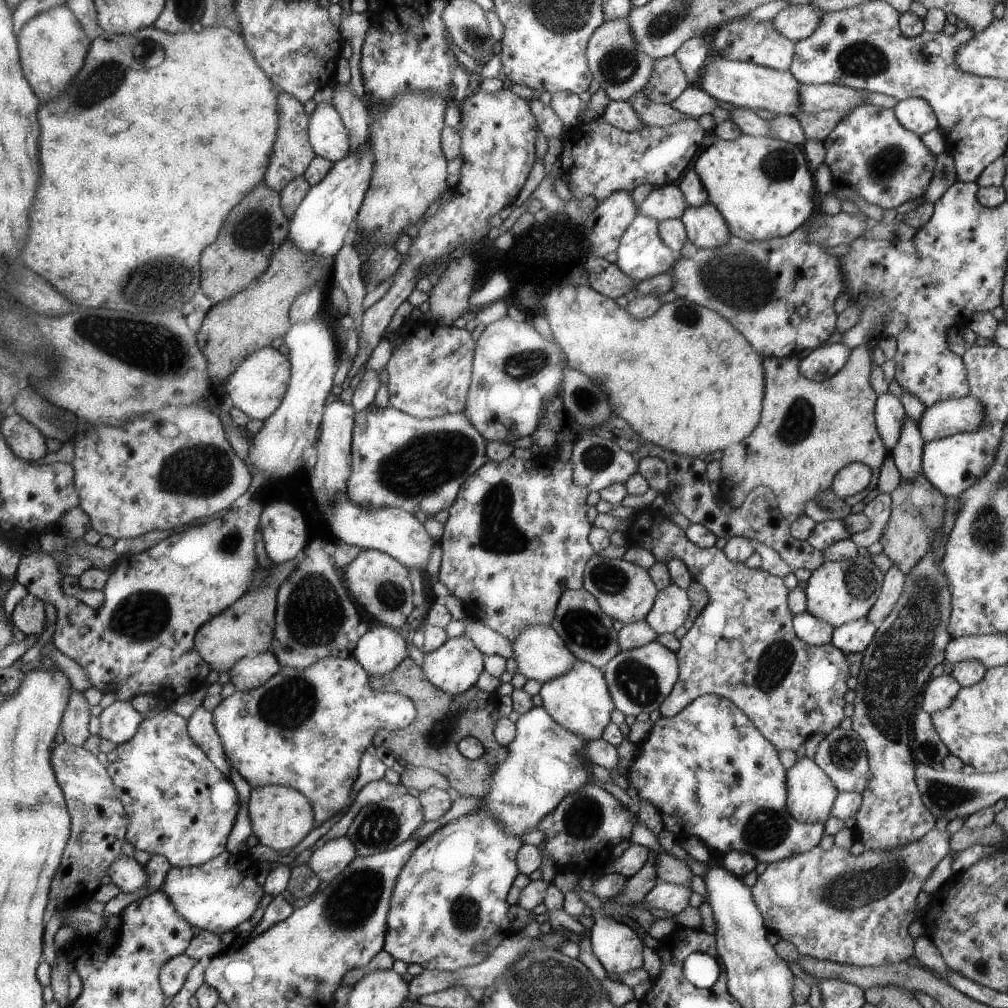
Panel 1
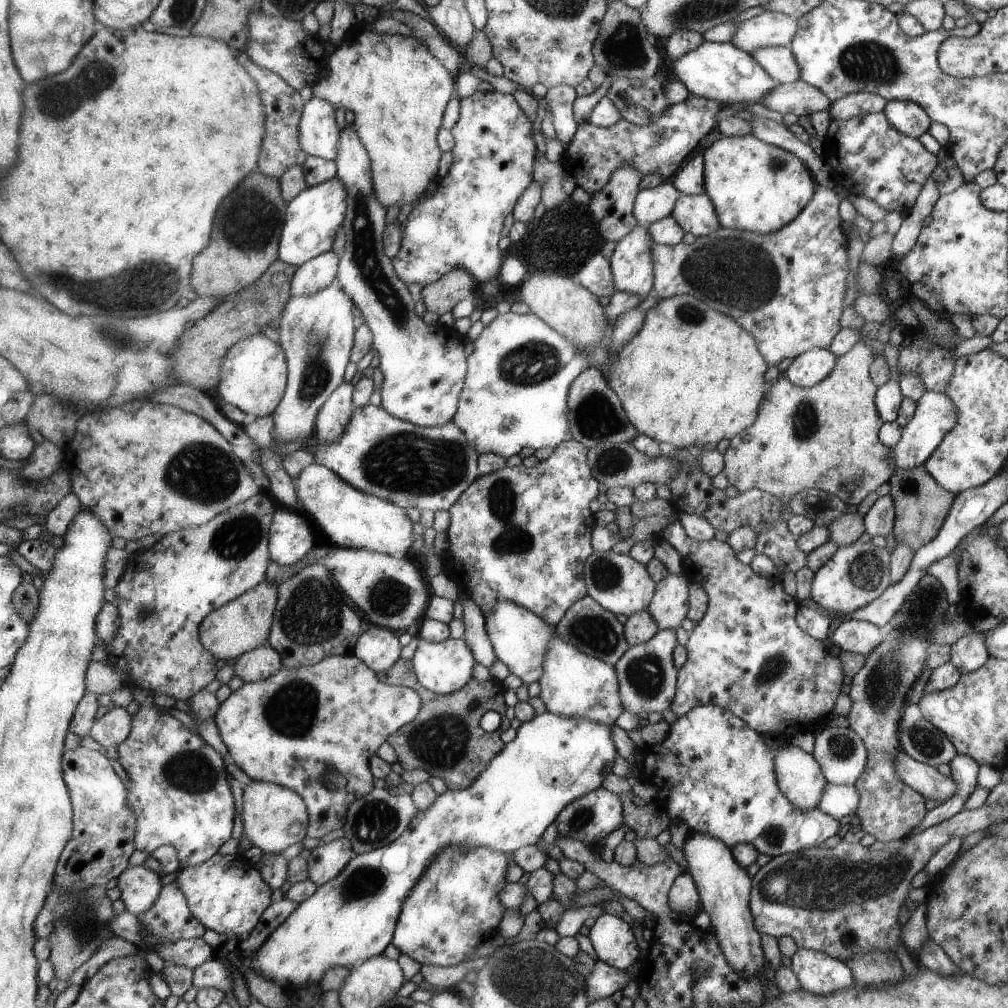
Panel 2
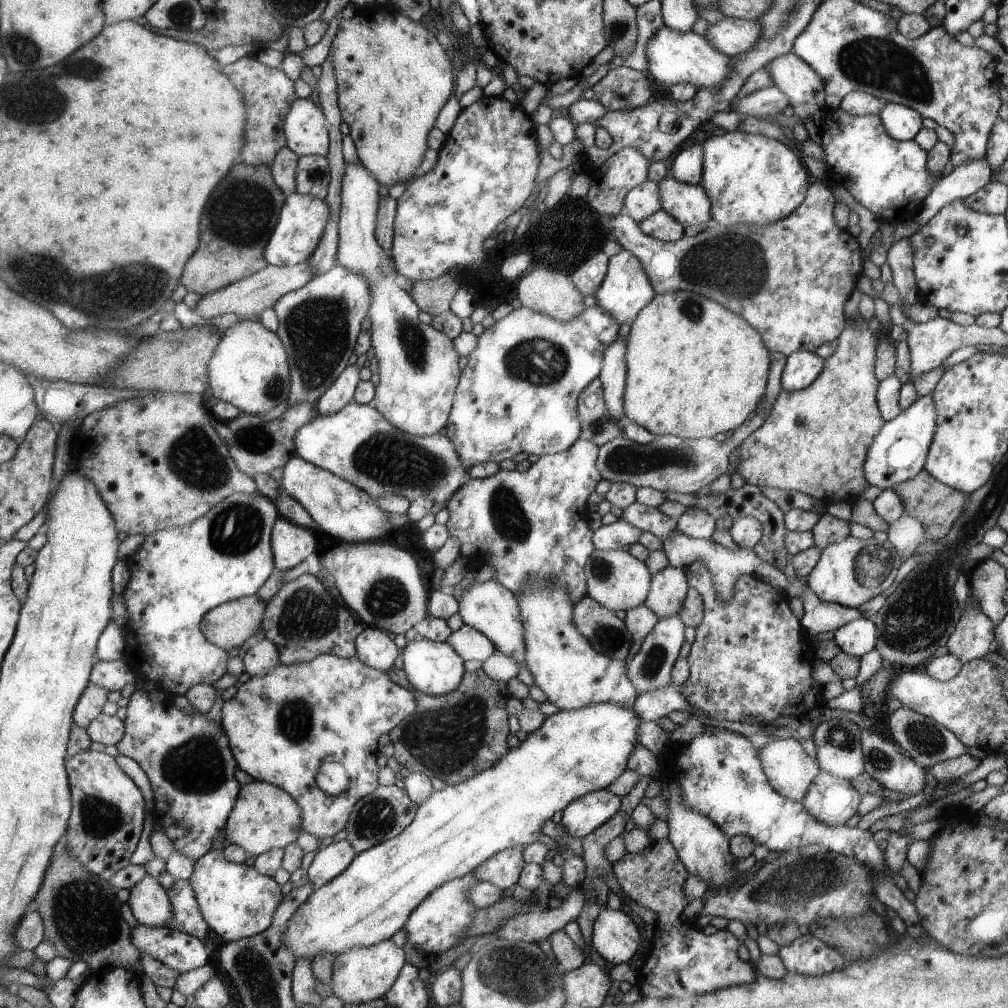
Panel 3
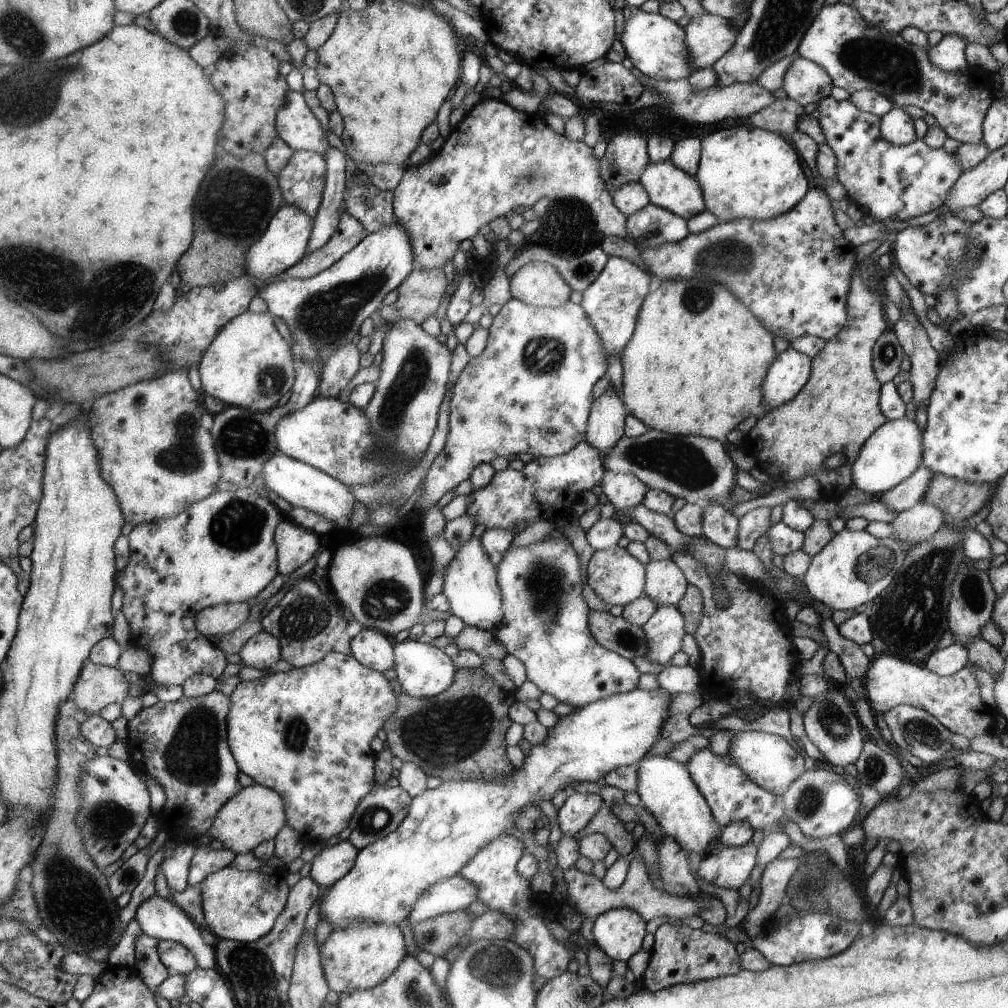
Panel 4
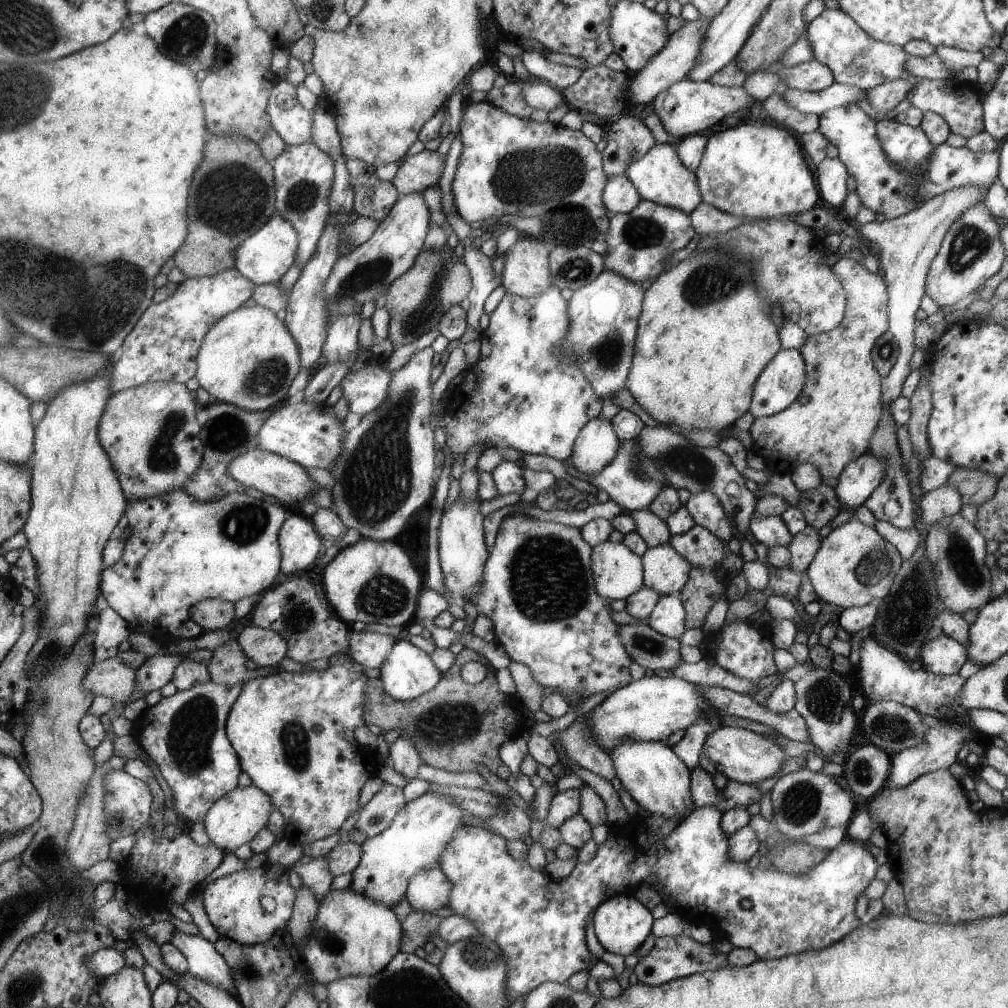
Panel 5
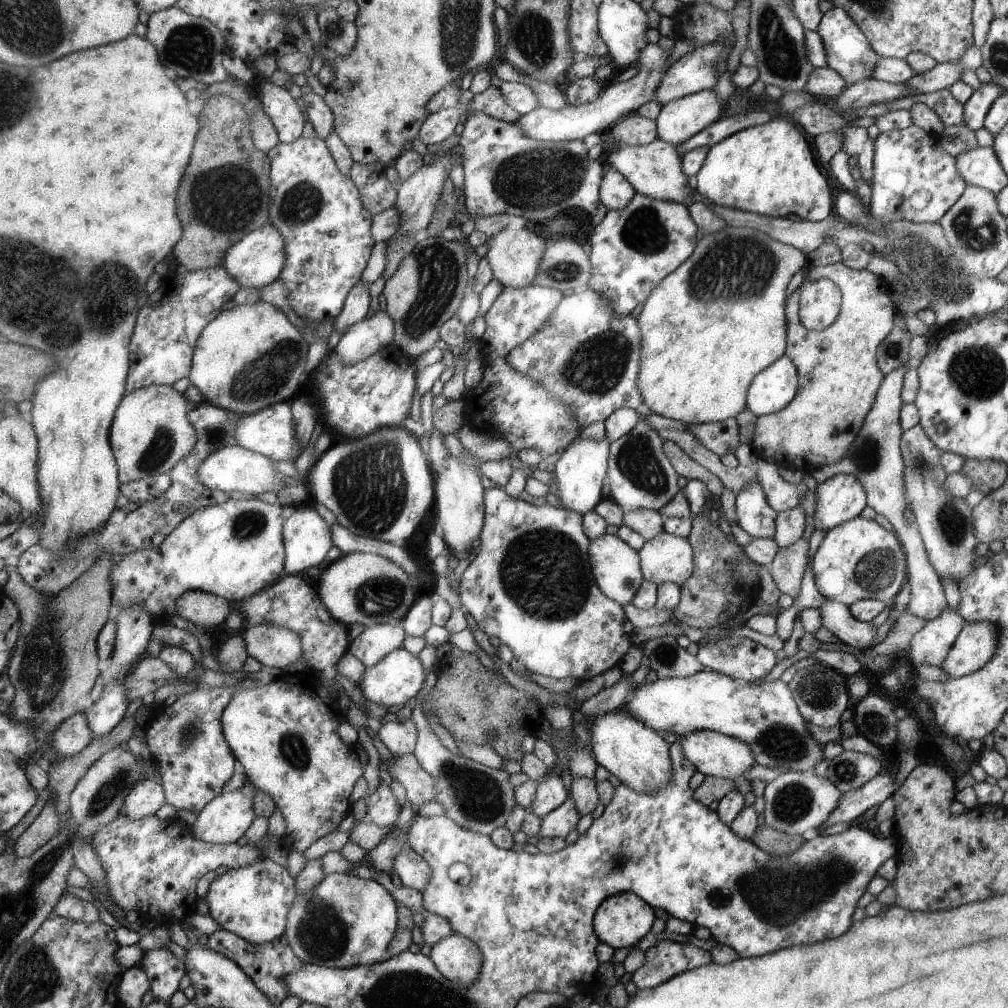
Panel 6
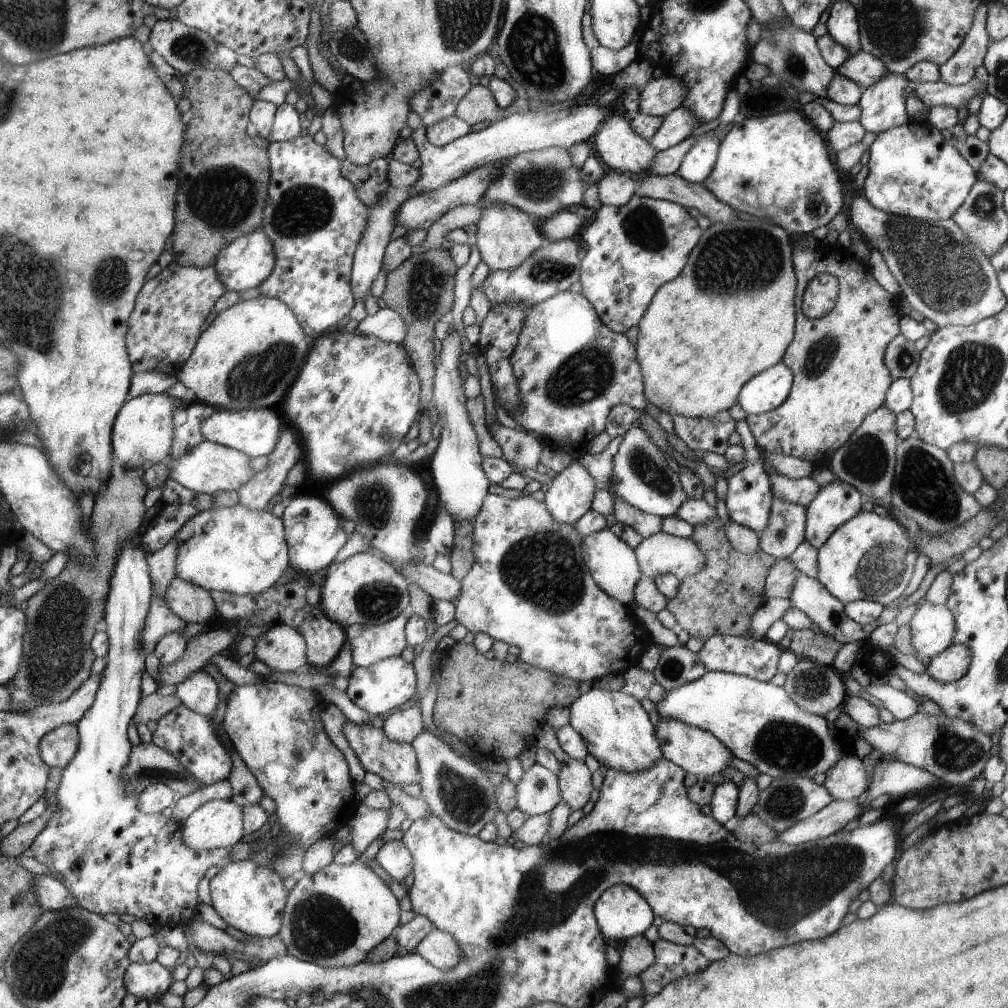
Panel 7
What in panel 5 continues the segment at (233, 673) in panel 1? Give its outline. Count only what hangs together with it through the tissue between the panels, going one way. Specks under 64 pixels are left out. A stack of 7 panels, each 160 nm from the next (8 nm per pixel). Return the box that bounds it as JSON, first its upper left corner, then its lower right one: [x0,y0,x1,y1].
[238,626,289,667]

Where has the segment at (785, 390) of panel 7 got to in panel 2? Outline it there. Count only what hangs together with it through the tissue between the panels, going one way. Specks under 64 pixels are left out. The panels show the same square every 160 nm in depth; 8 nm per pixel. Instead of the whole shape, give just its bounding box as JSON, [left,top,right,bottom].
[783,348,837,387]

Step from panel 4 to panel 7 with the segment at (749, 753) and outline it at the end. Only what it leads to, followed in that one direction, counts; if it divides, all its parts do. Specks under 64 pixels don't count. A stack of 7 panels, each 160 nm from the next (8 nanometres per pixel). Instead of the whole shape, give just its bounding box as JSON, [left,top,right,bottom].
[654,717,733,778]

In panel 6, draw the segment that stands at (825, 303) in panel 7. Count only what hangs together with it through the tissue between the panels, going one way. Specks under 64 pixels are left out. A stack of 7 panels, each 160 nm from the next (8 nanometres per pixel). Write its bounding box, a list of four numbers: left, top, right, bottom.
[798,278,841,331]

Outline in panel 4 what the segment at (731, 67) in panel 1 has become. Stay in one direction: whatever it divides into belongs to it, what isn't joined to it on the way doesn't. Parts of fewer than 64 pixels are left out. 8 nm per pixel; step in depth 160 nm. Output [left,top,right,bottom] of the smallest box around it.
[619,8,692,81]

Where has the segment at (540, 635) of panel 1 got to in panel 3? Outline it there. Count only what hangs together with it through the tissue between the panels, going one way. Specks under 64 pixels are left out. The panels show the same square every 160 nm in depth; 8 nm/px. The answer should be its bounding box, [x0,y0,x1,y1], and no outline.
[457,578,534,687]

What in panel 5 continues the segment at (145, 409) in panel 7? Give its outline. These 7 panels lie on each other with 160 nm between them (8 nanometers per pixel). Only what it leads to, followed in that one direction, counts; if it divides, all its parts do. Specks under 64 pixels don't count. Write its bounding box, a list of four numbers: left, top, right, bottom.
[99,381,206,501]

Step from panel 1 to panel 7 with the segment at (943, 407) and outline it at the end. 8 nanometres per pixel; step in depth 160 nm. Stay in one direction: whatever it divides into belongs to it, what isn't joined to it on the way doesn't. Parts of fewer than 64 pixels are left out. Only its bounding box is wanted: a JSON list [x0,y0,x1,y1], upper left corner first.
[805,479,862,549]

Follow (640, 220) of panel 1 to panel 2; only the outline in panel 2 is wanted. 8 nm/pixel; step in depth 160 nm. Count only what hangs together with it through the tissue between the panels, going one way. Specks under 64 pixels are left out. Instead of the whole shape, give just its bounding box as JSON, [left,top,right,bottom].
[608,225,654,300]

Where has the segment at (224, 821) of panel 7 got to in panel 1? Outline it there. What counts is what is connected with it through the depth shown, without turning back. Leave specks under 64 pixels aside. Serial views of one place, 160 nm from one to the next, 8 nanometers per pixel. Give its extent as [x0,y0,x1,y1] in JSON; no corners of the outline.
[248,785,315,851]

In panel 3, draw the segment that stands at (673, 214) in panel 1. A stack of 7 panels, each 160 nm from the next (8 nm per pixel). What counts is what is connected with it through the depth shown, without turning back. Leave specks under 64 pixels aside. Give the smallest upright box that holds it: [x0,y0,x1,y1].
[622,179,661,222]

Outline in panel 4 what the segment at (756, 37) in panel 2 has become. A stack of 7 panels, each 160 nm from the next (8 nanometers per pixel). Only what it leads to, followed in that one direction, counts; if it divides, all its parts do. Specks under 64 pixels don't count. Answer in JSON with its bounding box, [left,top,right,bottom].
[684,13,738,72]

